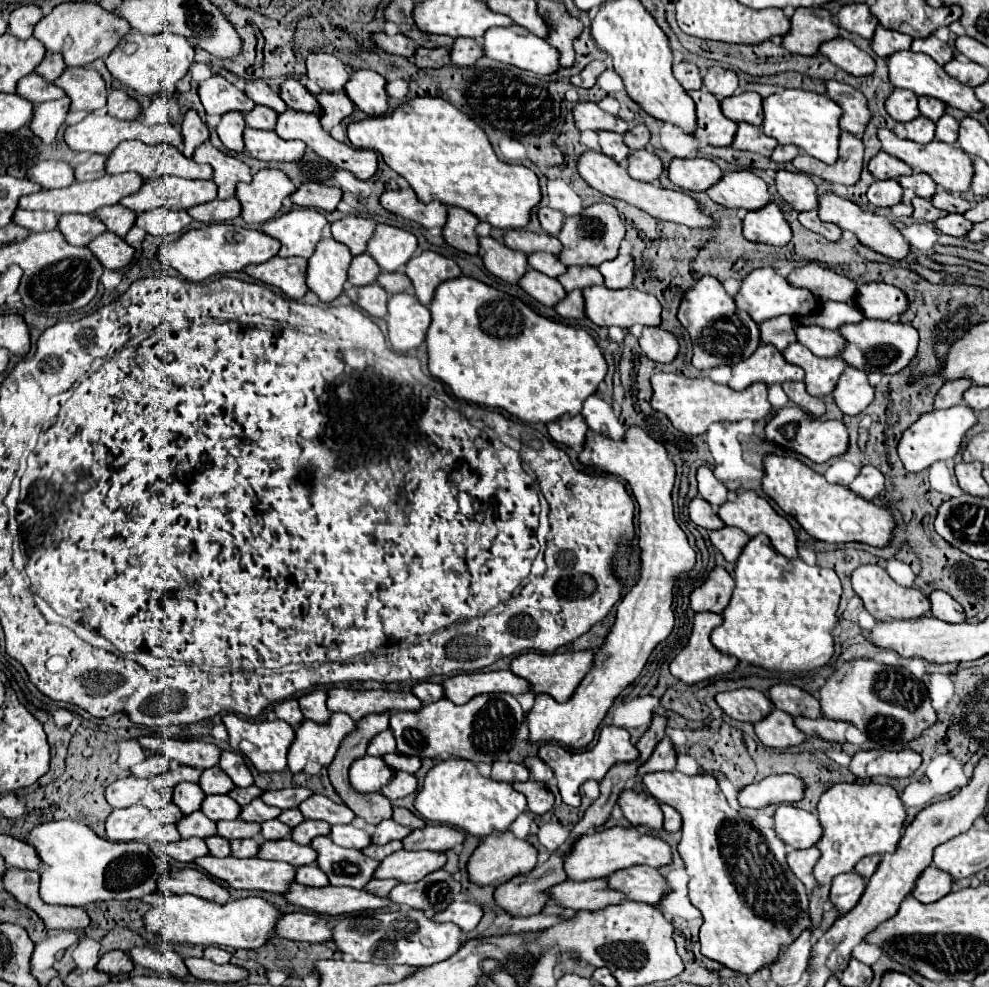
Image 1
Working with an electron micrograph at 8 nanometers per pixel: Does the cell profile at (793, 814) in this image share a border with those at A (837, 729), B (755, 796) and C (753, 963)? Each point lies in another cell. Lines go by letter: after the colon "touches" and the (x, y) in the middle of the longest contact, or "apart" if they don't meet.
A: apart
B: touches (783, 803)
C: touches (780, 838)

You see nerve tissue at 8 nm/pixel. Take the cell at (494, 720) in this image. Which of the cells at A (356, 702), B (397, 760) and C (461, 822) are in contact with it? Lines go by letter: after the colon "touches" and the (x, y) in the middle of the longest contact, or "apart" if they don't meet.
A: touches (407, 711)
B: touches (408, 754)
C: touches (458, 757)

